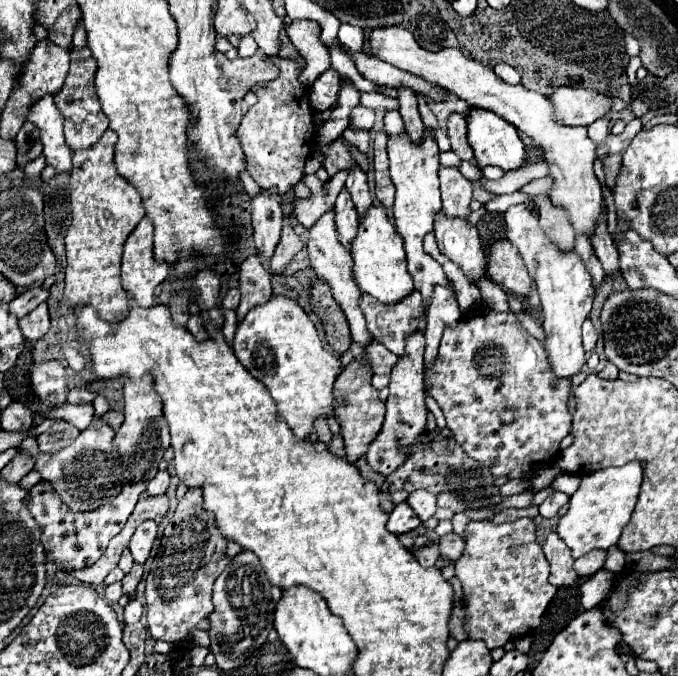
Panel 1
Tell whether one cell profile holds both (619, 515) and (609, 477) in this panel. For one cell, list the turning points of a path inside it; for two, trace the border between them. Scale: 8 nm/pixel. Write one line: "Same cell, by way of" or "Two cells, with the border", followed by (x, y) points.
Same cell, by way of (622, 496)

